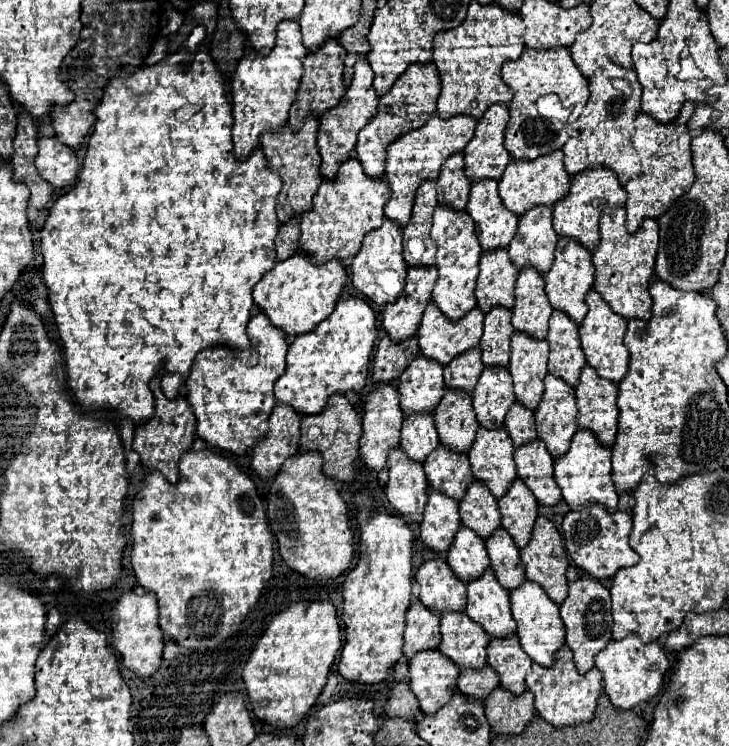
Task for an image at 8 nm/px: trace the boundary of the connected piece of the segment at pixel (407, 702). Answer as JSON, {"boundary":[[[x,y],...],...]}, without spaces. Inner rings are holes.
{"boundary":[[[397,683],[389,695],[389,701],[385,703],[385,713],[387,717],[399,717],[399,719],[411,719],[417,721],[417,711],[419,703],[413,691],[409,689],[407,683]]]}

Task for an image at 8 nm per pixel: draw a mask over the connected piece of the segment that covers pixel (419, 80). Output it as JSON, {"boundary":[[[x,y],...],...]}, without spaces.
{"boundary":[[[433,63],[427,65],[411,65],[403,77],[397,79],[393,89],[379,99],[379,111],[377,115],[359,131],[357,141],[357,159],[363,165],[363,171],[367,177],[381,177],[385,173],[385,159],[387,159],[387,145],[401,137],[403,133],[409,133],[411,129],[423,127],[427,119],[437,111],[437,97],[441,93],[441,79]]]}

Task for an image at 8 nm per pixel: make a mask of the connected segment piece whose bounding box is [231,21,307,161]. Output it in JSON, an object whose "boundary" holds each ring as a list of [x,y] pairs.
{"boundary":[[[281,21],[277,27],[277,43],[265,57],[259,51],[247,53],[239,63],[231,81],[233,95],[233,143],[235,157],[245,161],[249,153],[261,147],[261,135],[265,131],[275,133],[289,121],[289,109],[297,97],[303,59],[307,55],[301,43],[301,29],[297,21]]]}

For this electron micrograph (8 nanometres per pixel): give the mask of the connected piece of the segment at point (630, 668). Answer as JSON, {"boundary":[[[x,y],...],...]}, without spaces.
{"boundary":[[[629,635],[621,641],[609,641],[607,647],[595,657],[595,667],[603,673],[603,687],[613,707],[619,711],[631,711],[657,695],[663,685],[669,661],[657,641],[651,645],[643,645],[639,637]]]}

